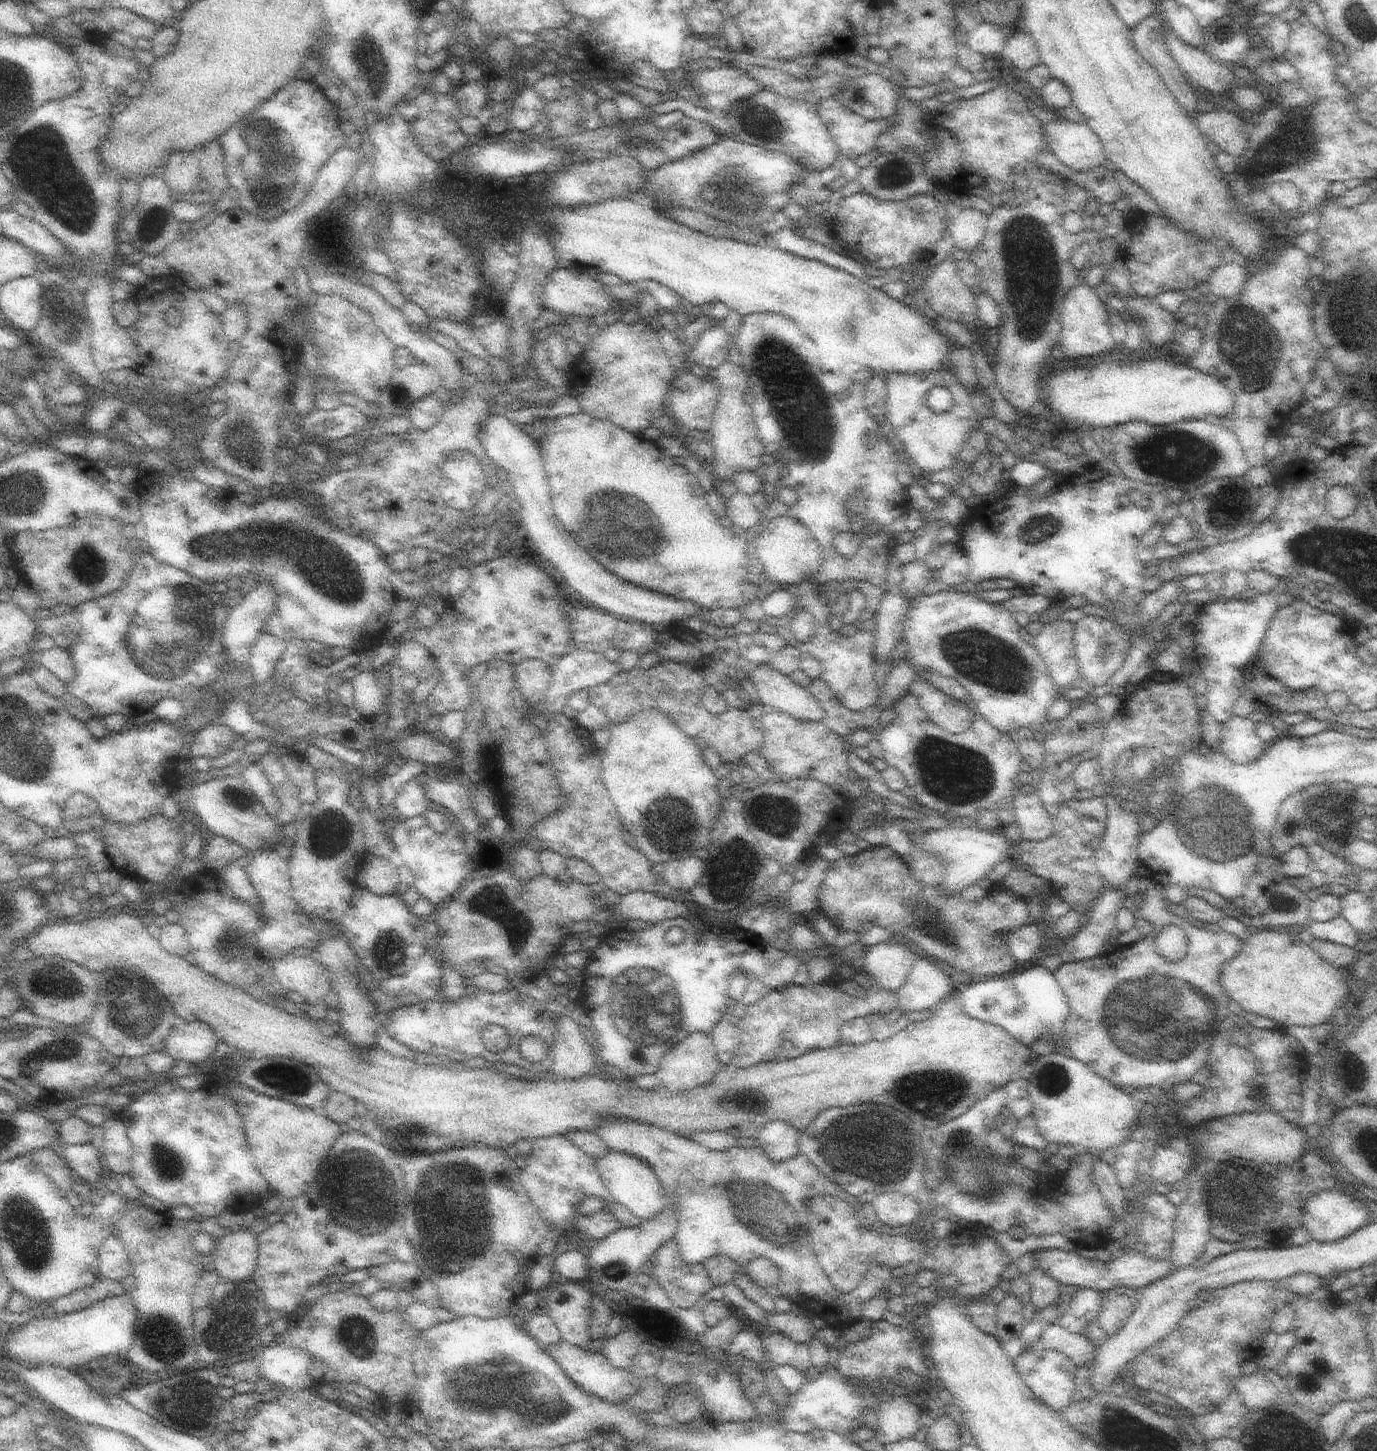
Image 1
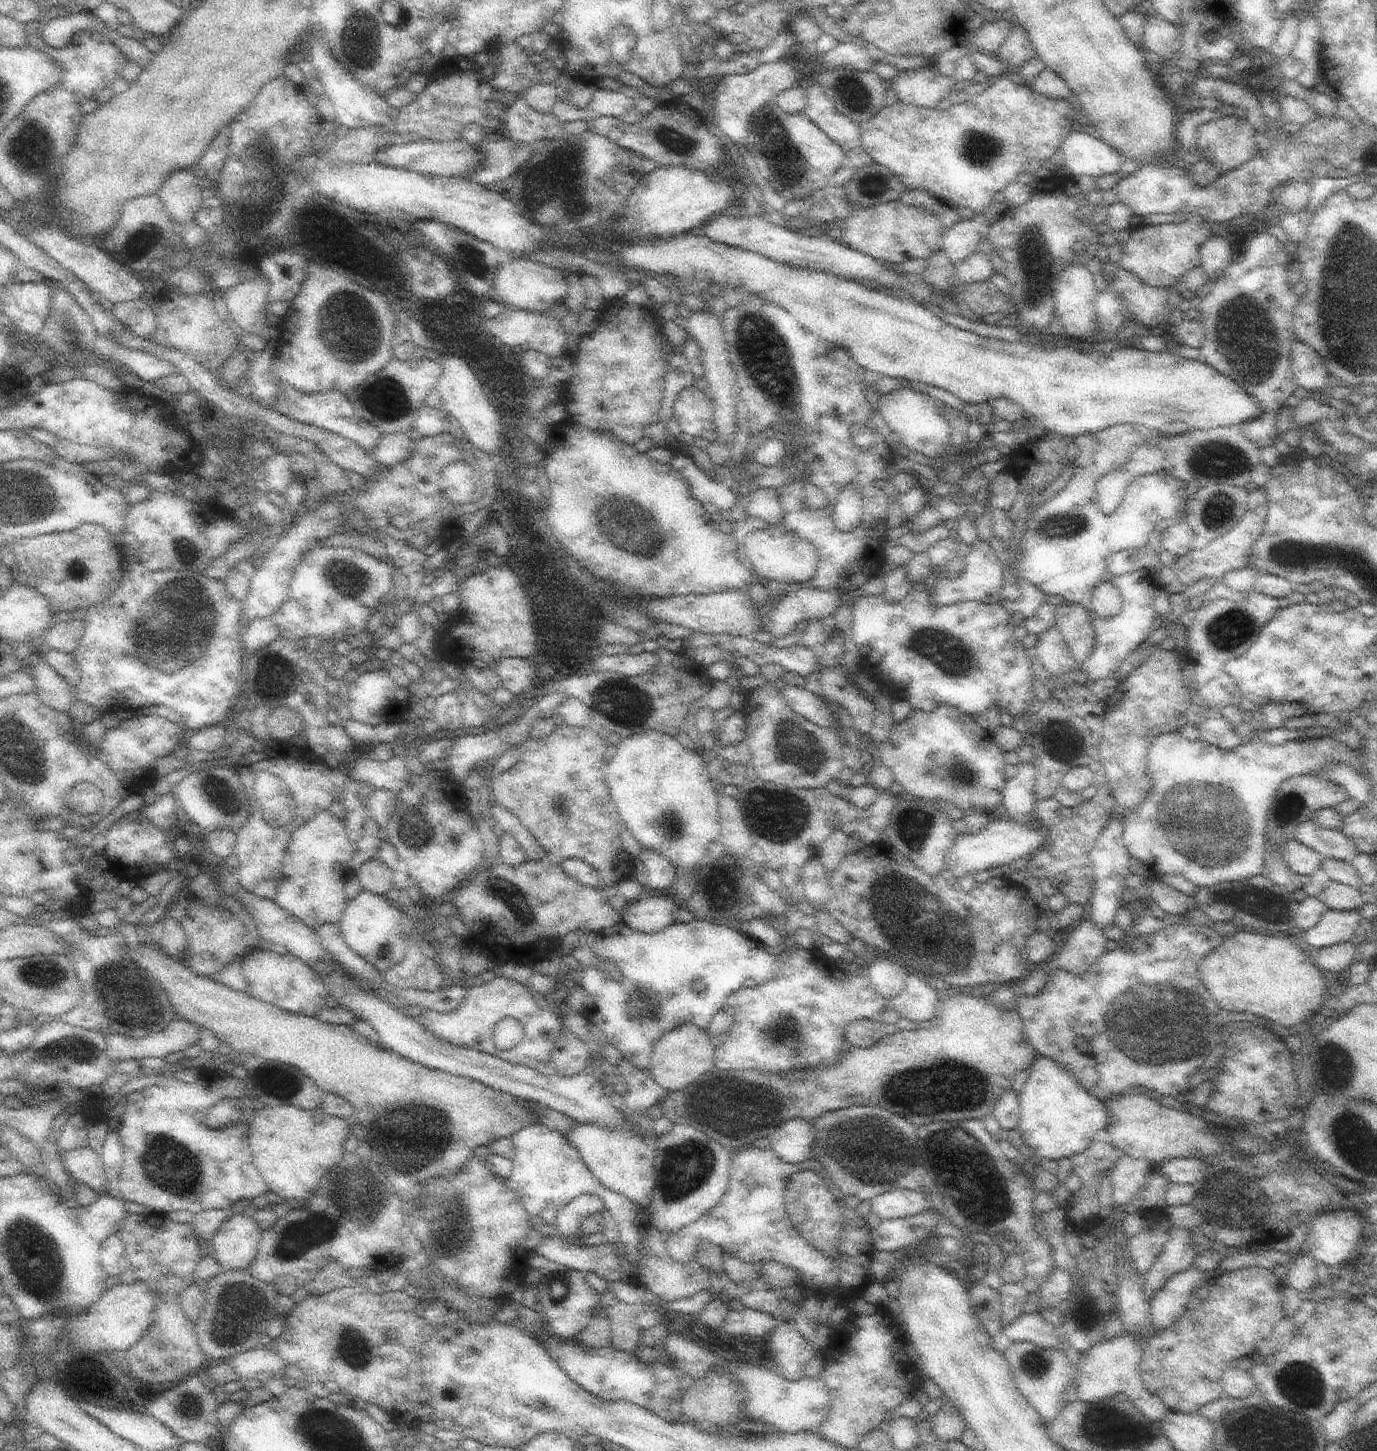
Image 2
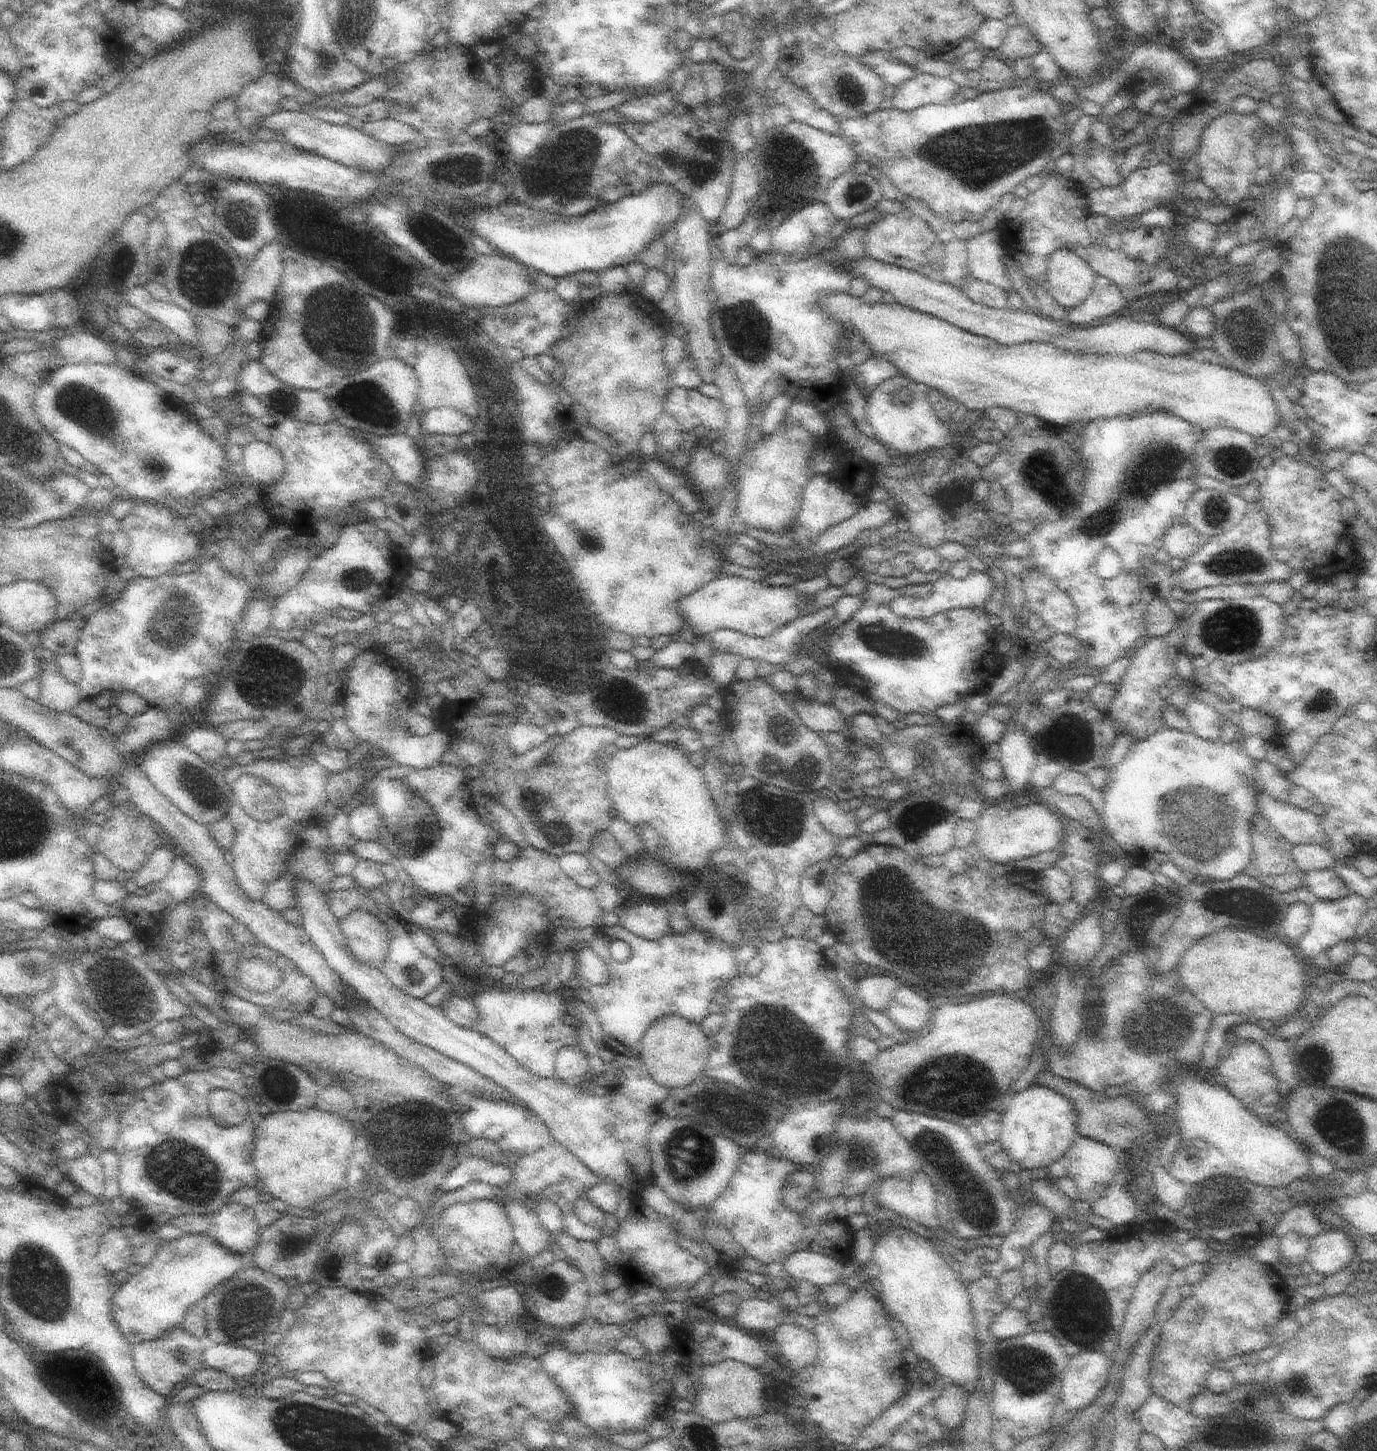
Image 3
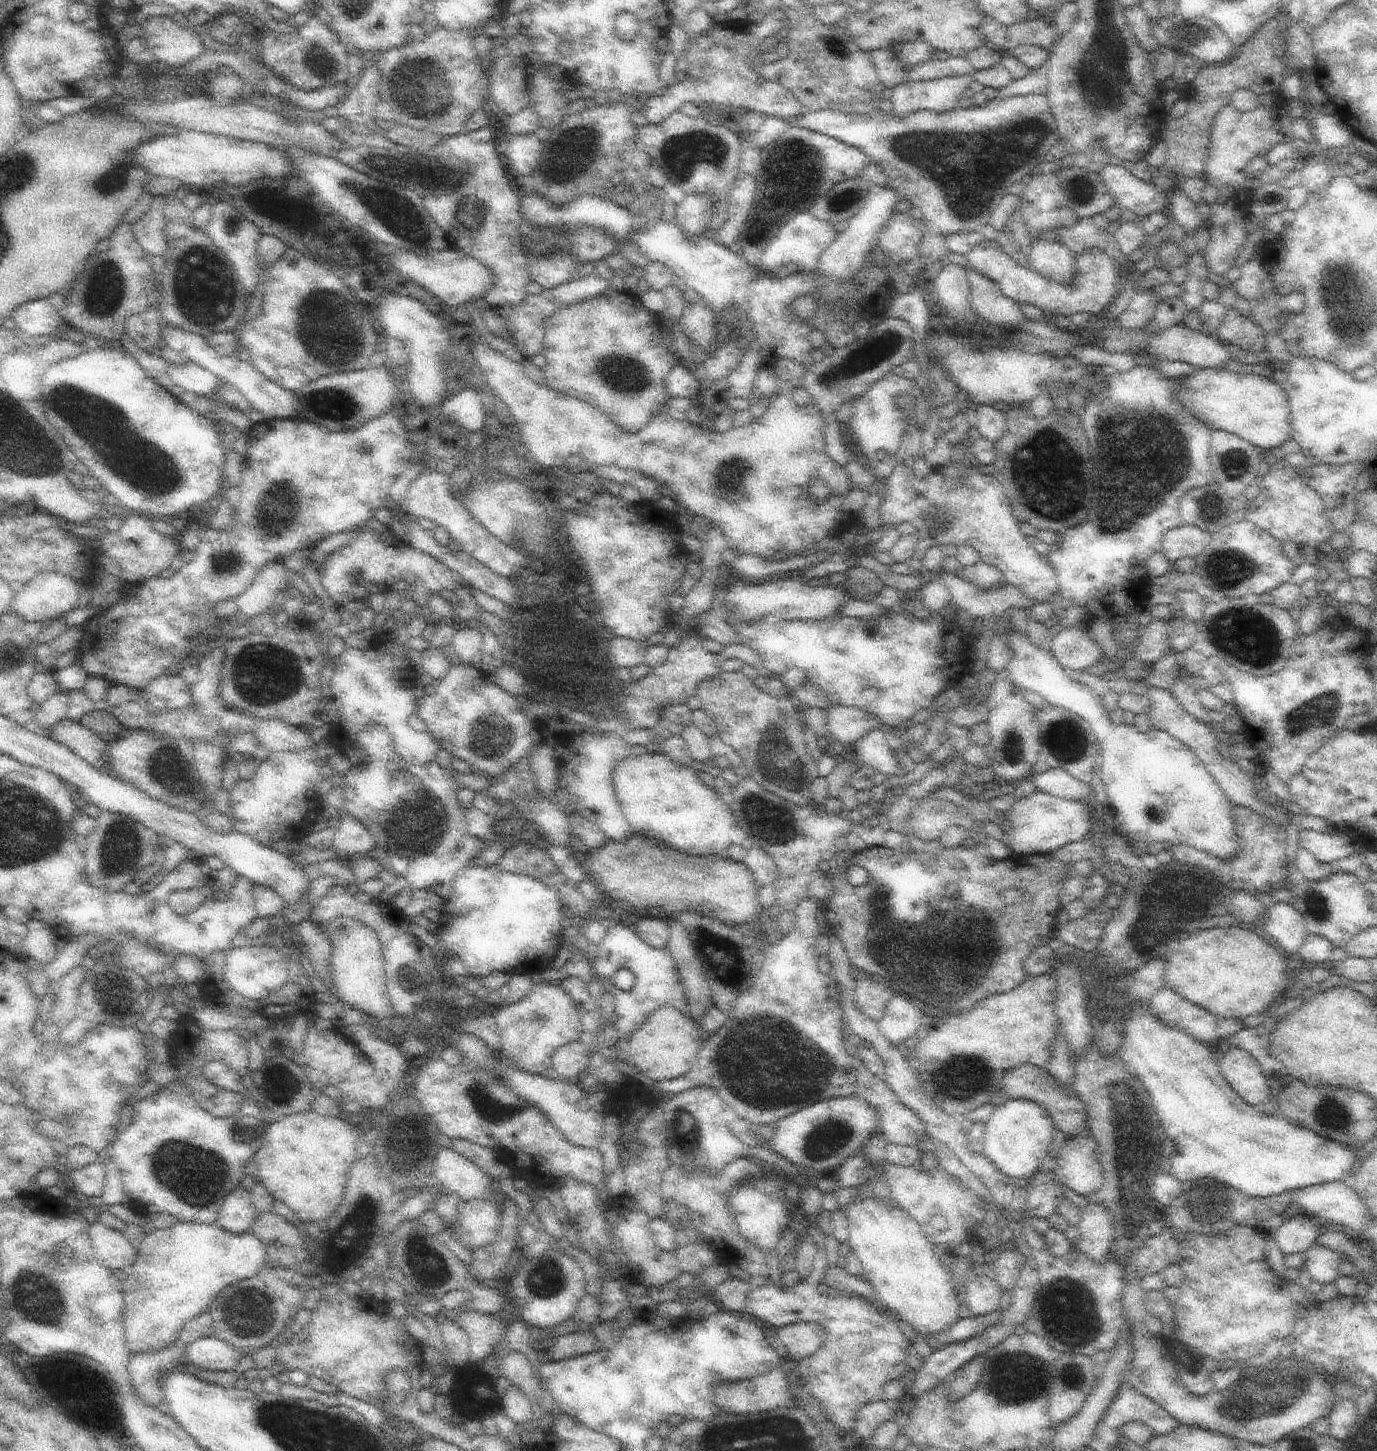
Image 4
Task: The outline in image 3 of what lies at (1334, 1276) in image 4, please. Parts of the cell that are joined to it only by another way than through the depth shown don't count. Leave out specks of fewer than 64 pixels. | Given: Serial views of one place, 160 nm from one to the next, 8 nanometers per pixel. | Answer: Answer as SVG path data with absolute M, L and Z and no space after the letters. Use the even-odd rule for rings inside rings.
M1338 1228L1324 1230L1309 1238L1307 1261L1325 1277L1340 1272L1357 1259L1358 1242Z

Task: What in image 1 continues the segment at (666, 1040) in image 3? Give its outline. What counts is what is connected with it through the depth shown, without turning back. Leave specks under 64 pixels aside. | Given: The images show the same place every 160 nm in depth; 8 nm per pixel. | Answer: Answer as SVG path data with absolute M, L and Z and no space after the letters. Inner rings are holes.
M694 1032L678 1044L673 1045L666 1054L663 1054L661 1065L655 1075L667 1089L682 1092L712 1082L720 1069L721 1062L710 1035Z

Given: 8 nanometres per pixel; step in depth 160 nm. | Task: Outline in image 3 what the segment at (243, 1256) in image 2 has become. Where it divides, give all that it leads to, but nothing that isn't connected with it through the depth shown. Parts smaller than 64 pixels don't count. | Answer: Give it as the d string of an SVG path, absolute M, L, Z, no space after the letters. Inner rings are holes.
M234 1200L212 1217L212 1226L217 1242L233 1253L242 1255L259 1245L262 1228L255 1210Z

